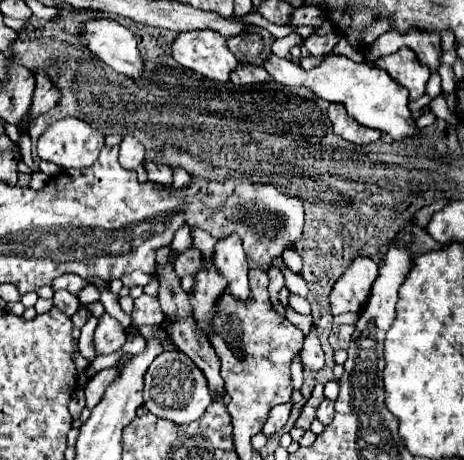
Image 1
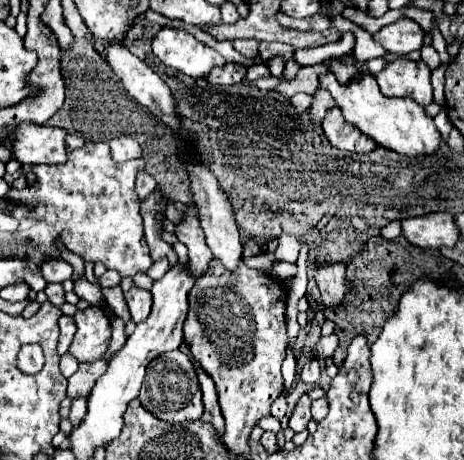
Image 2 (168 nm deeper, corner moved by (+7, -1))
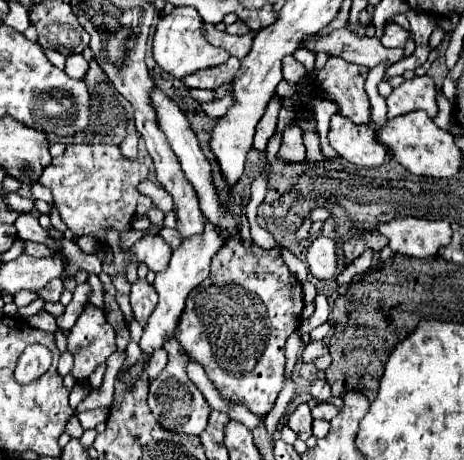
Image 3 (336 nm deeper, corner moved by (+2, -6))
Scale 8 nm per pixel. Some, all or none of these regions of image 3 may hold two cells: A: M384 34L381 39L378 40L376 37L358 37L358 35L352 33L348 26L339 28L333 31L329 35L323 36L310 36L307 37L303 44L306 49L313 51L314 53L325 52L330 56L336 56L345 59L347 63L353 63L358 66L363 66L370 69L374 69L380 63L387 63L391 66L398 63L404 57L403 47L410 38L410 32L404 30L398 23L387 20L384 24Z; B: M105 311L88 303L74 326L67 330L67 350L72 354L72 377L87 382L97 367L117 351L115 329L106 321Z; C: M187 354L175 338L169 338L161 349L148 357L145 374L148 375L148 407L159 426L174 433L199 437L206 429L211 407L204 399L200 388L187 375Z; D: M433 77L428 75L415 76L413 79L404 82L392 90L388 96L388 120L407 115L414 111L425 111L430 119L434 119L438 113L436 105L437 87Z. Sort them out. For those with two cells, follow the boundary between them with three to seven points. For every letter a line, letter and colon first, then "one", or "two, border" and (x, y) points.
A: two, border (378, 40), (387, 47), (402, 48)
B: one
C: two, border (163, 347), (167, 352), (168, 359), (150, 384)
D: one

